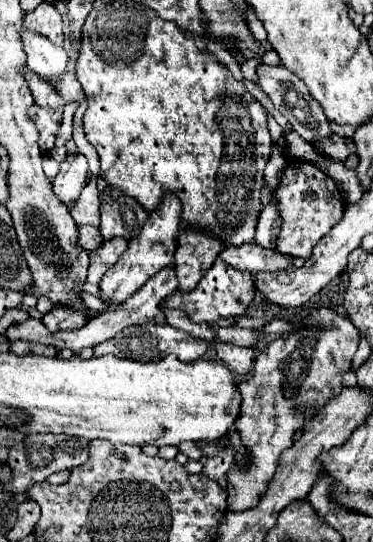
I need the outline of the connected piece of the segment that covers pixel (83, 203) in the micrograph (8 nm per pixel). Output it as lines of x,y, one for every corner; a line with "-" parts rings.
92,175
88,185
82,189
82,195
78,197
78,201
70,207
70,213
72,213
72,219
74,221
80,221
80,223
90,223
94,227
100,225
100,219
98,219
98,189
96,189
96,177

